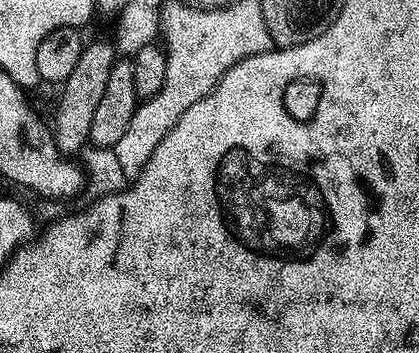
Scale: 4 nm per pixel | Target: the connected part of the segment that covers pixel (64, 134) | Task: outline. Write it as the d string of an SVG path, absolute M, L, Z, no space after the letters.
M111 40L96 41L85 44L82 55L78 55L78 64L74 71L59 90L60 102L56 105L56 114L50 117L52 136L56 139L56 146L65 155L79 154L85 145L89 144L90 123L94 120L94 110L98 108L98 102L106 91L106 79L118 60L118 54Z

